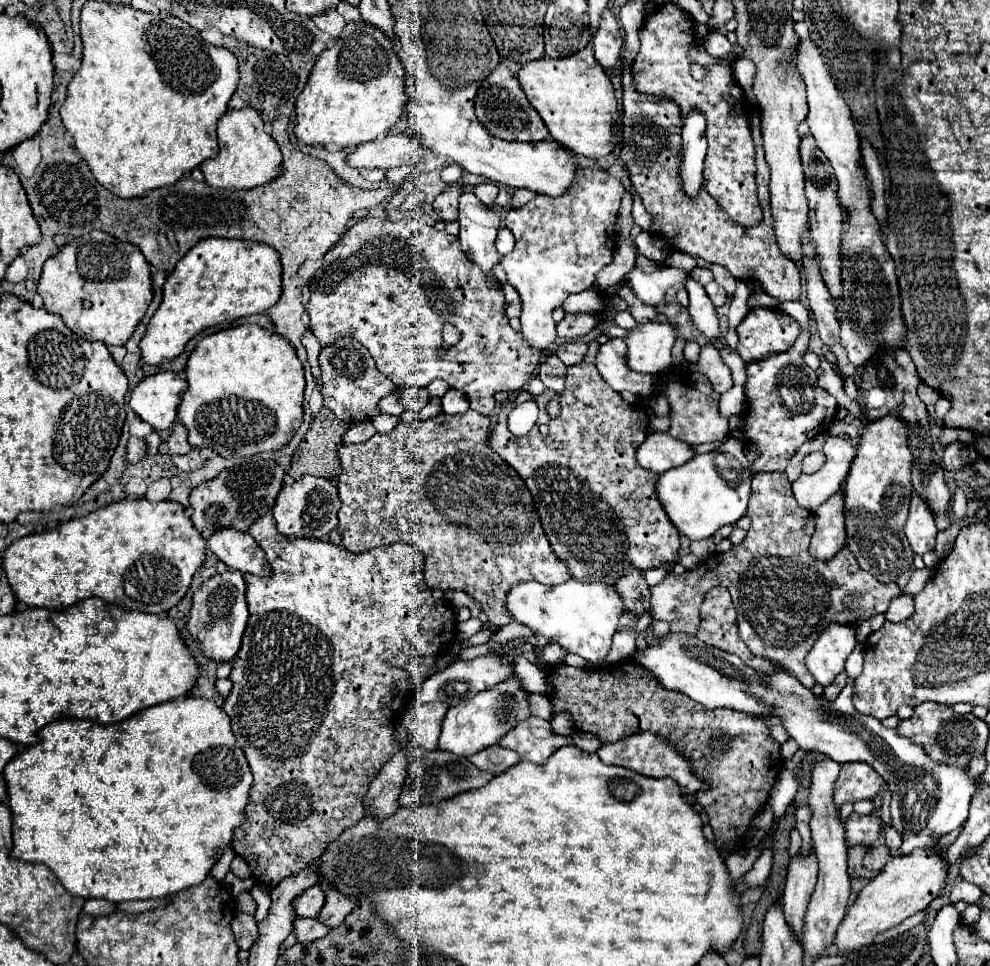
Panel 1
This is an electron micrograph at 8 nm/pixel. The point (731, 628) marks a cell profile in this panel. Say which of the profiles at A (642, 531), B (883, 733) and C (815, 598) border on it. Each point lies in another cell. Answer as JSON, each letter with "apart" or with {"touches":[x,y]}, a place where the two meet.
{"A":"apart","B":{"touches":[734,654]},"C":{"touches":[736,620]}}

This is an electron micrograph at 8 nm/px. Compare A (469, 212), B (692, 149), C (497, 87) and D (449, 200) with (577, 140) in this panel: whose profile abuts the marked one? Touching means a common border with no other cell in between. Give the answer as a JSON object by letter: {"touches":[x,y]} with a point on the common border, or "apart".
{"A":"apart","B":"apart","C":{"touches":[531,104]},"D":"apart"}

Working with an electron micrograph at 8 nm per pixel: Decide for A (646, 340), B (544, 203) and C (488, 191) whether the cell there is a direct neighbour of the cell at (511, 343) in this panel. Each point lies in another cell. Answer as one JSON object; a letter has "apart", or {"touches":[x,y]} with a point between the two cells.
{"A":"apart","B":{"touches":[527,344]},"C":"apart"}

